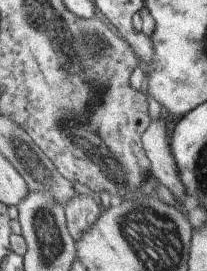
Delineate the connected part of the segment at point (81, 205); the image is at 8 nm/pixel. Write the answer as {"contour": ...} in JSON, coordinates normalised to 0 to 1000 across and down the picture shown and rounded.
{"contour":[[[406,694],[382,697],[391,708],[348,727],[314,764],[324,834],[357,889],[386,889],[396,860],[454,830],[493,782],[469,727]]]}

